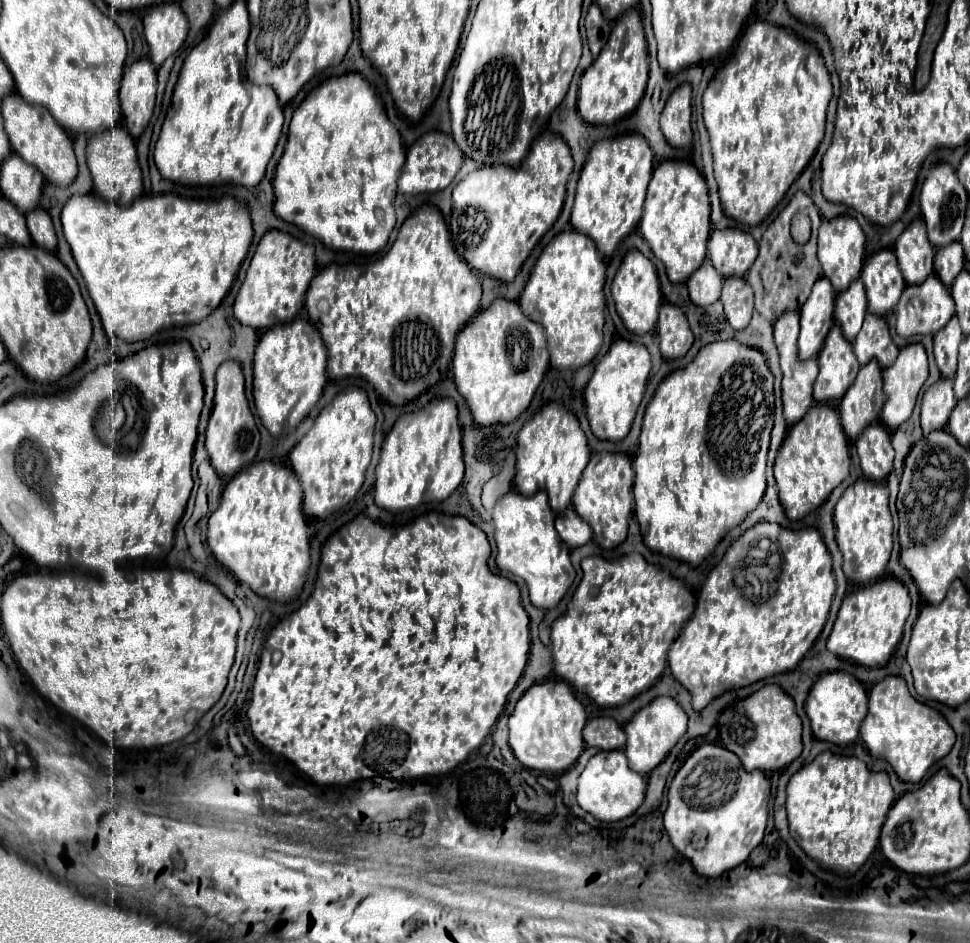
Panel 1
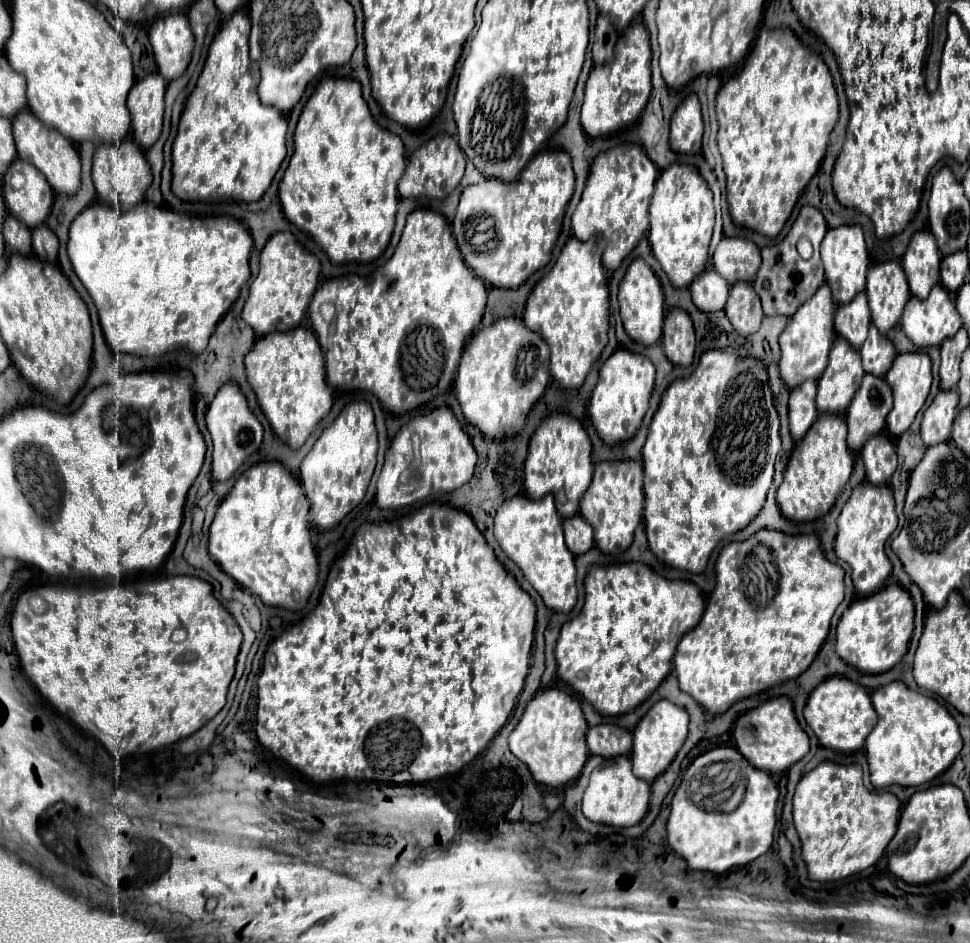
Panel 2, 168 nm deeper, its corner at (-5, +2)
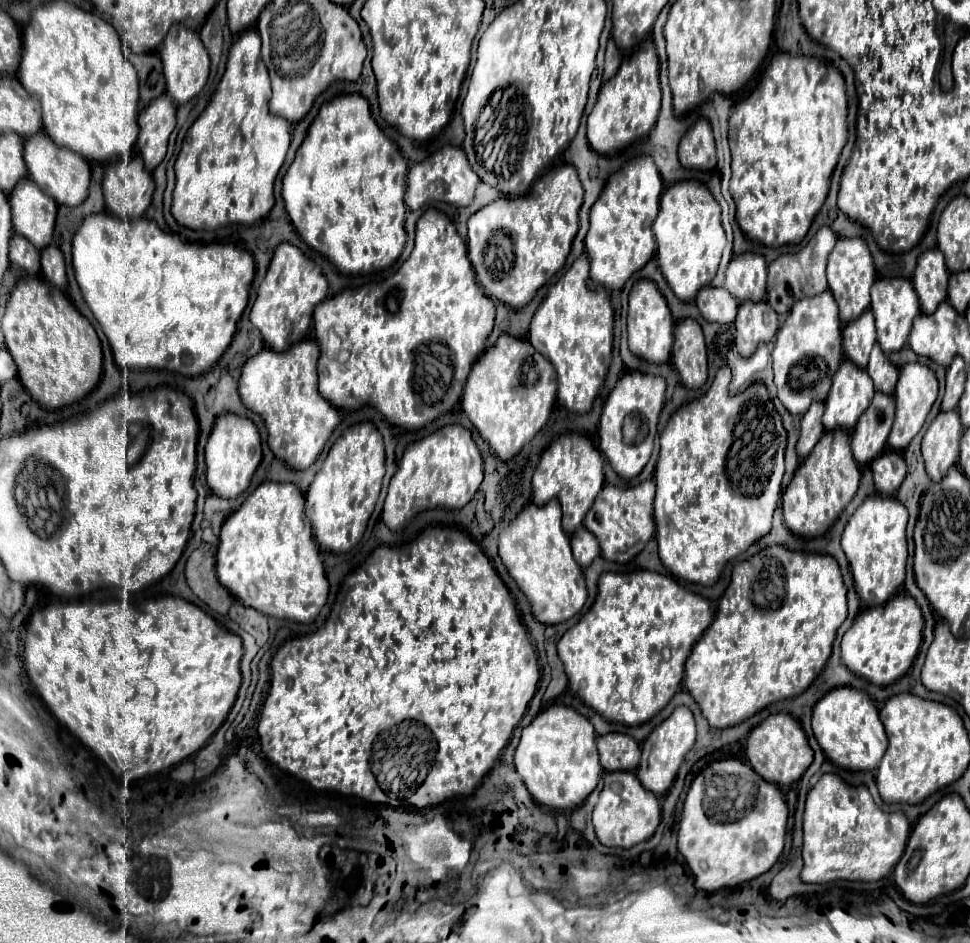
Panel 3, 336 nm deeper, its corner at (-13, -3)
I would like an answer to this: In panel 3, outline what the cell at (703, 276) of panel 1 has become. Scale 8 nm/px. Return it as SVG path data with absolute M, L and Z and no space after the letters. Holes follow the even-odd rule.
M723 287L701 289L697 293L695 305L709 323L721 323L721 325L733 323L737 315L737 307L739 307L739 303Z

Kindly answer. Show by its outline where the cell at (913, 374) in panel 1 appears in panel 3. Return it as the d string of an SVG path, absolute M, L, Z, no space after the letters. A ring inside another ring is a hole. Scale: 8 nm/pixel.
M909 363L909 365L901 367L897 389L895 389L897 415L895 415L893 429L889 433L889 445L895 451L903 451L911 443L911 439L919 433L919 429L923 427L923 423L925 423L925 419L927 419L935 399L937 399L937 377L935 377L935 373L927 365Z

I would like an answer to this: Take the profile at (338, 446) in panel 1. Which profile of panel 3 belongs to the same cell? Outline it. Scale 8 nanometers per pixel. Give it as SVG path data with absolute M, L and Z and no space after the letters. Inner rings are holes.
M371 423L353 425L335 441L305 495L305 513L321 547L333 553L347 553L359 543L381 493L383 477L385 449L381 433Z

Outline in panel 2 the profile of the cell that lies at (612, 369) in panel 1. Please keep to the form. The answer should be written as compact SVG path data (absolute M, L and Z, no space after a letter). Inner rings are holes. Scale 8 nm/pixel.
M619 348L605 360L605 364L599 370L599 382L589 400L589 416L603 442L615 444L633 438L649 408L653 382L655 382L655 366L643 354Z

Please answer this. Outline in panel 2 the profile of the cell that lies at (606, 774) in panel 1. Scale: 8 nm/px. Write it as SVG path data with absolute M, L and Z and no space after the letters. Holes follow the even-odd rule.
M629 756L605 758L589 776L589 786L583 794L583 814L593 822L603 822L609 826L633 826L637 824L647 808L651 798L651 784L637 778L631 772Z

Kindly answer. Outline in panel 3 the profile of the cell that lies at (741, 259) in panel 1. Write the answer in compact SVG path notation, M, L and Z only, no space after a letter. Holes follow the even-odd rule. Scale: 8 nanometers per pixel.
M755 253L735 255L727 267L723 287L739 301L763 301L767 283L767 261Z

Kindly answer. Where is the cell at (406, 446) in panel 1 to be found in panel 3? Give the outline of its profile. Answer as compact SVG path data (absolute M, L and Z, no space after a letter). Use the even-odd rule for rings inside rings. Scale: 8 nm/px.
M445 425L443 429L417 443L411 443L405 449L399 469L389 483L389 493L383 507L383 523L391 531L403 531L405 525L425 509L461 509L473 499L481 481L483 457L471 437L471 431L461 425Z

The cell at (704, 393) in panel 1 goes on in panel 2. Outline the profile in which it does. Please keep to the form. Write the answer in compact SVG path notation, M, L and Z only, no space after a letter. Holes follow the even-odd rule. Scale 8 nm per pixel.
M715 348L707 350L701 356L701 360L699 360L699 364L697 364L697 368L695 368L695 372L691 376L675 380L665 390L665 394L663 394L663 398L659 402L659 408L657 408L657 412L655 412L651 424L649 424L649 436L647 436L647 442L643 446L643 472L645 472L645 478L643 478L643 492L645 492L643 518L645 518L645 532L647 532L651 552L659 560L667 562L673 568L687 570L687 572L693 572L693 574L701 574L705 570L707 562L709 562L711 552L719 544L719 540L723 536L727 536L727 534L733 534L733 532L739 532L741 528L745 528L759 514L759 510L763 508L767 490L771 488L771 482L773 482L773 464L775 464L779 448L781 448L779 416L777 416L775 404L773 404L773 392L771 392L771 386L769 386L765 364L761 360L757 360L757 358L739 358L735 354L719 352Z

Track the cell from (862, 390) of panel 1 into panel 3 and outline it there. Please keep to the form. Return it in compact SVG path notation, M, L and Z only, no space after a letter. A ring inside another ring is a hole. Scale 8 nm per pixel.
M877 391L873 403L869 405L869 411L861 415L851 437L851 449L857 463L865 465L885 451L893 419L895 419L893 397L881 395Z

